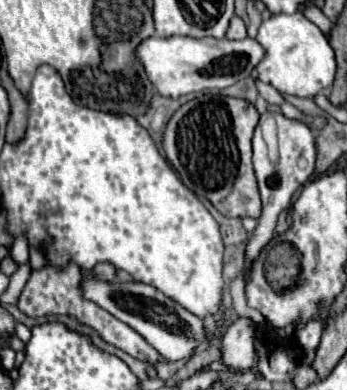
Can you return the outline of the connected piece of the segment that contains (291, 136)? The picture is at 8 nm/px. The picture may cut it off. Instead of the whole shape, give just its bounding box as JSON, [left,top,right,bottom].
[246,112,316,272]

